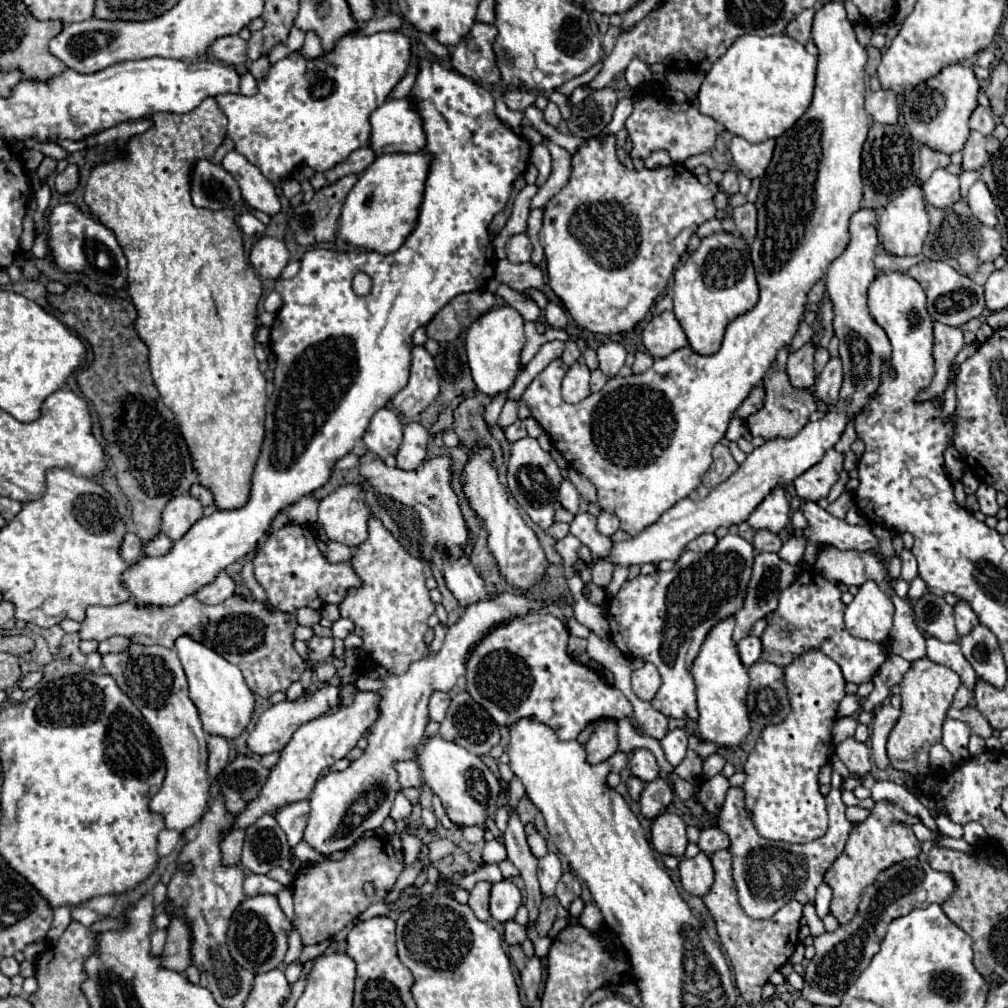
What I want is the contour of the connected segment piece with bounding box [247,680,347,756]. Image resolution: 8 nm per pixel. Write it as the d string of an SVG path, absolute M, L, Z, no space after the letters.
M341 680L337 684L325 682L317 690L307 692L307 694L295 698L295 700L283 700L283 702L271 706L267 712L261 714L255 730L247 738L247 750L249 750L249 754L253 754L253 756L265 756L269 752L281 750L289 742L289 738L295 734L295 730L299 726L303 726L305 722L309 722L313 718L319 718L321 714L329 712L333 706L339 706L337 698L341 698L341 686L347 686L347 684L341 682Z

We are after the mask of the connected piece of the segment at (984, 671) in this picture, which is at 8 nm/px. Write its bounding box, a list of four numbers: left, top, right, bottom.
[959,624,1007,688]

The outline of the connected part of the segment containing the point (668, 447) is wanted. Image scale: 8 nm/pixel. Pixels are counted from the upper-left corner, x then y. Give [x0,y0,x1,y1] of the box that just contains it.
[523,2,869,534]

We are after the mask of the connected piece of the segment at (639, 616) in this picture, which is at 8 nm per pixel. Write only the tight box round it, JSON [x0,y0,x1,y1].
[607,534,753,722]

